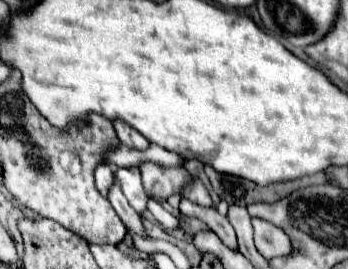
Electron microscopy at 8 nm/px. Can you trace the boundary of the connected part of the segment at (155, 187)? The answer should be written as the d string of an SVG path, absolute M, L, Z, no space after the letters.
M142 162L140 172L144 188L154 200L166 200L172 194L180 194L182 186L190 182L190 174L182 166L158 166L152 162Z

